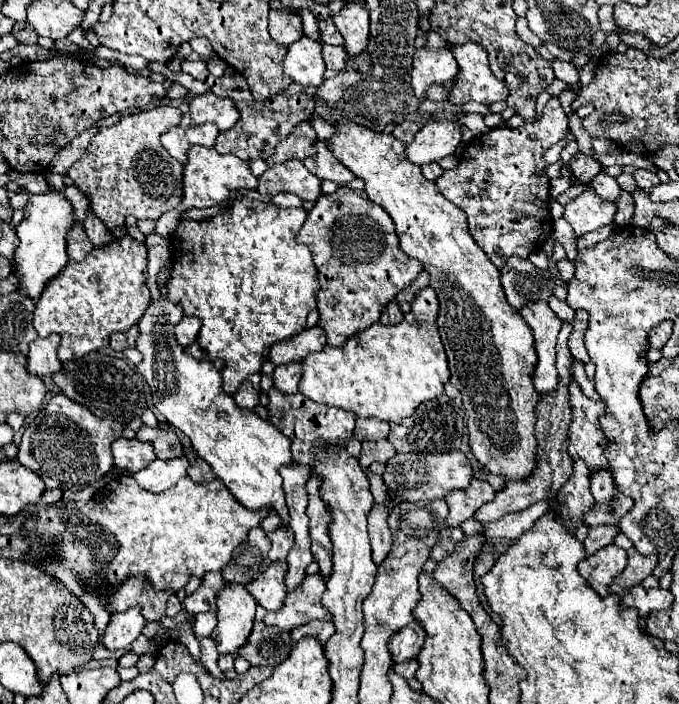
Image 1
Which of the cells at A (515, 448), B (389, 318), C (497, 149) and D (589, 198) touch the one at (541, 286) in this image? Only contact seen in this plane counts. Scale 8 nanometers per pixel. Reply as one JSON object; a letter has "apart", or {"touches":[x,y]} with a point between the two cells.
{"A":{"touches":[506,294]},"B":"apart","C":{"touches":[510,257]},"D":"apart"}

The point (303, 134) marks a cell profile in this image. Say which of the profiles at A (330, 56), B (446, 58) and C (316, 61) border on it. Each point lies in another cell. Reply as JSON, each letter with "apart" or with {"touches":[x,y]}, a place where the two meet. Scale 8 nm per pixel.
{"A":"apart","B":"apart","C":"apart"}

